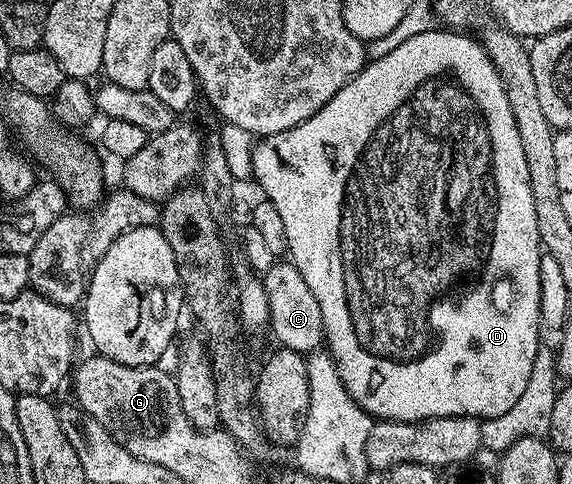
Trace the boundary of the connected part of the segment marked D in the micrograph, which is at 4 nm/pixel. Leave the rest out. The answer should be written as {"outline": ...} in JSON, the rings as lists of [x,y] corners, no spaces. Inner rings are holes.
{"outline":[[[432,28],[429,31],[421,32],[420,35],[413,36],[397,48],[381,56],[380,59],[370,60],[364,65],[363,71],[341,92],[333,96],[317,111],[312,118],[306,118],[301,124],[297,124],[288,130],[282,130],[280,134],[269,134],[258,139],[259,142],[251,150],[251,170],[255,173],[255,178],[259,181],[259,186],[263,189],[262,197],[277,208],[277,213],[281,215],[281,220],[285,223],[285,236],[287,237],[287,248],[290,261],[305,276],[305,284],[313,291],[313,296],[317,296],[317,304],[321,304],[321,320],[323,321],[323,336],[325,339],[326,353],[331,355],[335,362],[335,368],[349,396],[371,415],[375,420],[386,420],[388,422],[427,422],[430,418],[444,418],[445,416],[467,415],[468,418],[484,420],[501,416],[502,413],[509,411],[513,404],[517,403],[521,394],[525,392],[525,384],[529,381],[530,372],[533,369],[533,360],[537,354],[537,348],[541,343],[539,337],[539,301],[543,298],[543,286],[539,283],[539,254],[541,255],[541,245],[537,232],[537,217],[534,212],[533,193],[530,188],[529,167],[525,164],[525,151],[521,149],[521,136],[517,136],[517,120],[513,120],[513,108],[509,108],[509,96],[505,96],[505,88],[501,84],[501,76],[497,68],[489,60],[489,56],[484,52],[482,45],[471,38],[466,38],[466,33],[452,32],[447,28]]]}

